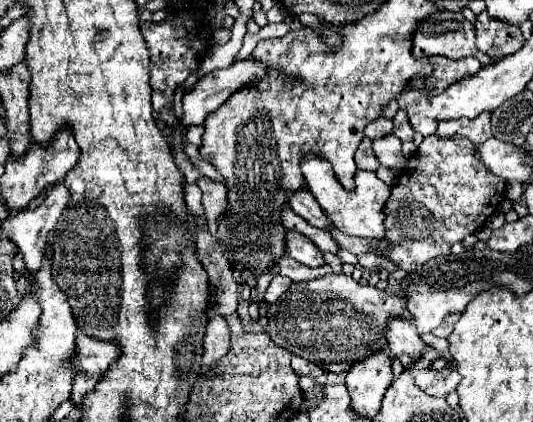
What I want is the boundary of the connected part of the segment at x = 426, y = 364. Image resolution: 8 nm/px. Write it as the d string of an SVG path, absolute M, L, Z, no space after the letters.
M433 347L425 349L421 359L405 367L405 373L409 373L417 387L431 397L447 397L461 381L461 375L455 371L455 359Z

